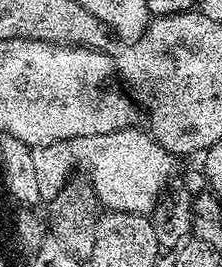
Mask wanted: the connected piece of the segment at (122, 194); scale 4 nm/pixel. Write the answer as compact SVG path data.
M136 133L74 137L54 145L35 148L34 168L42 199L53 199L64 187L64 181L71 180L74 173L80 172L92 184L101 208L135 215L151 213L162 192L169 186L168 178L172 175L174 157L157 145L149 134L132 134Z

